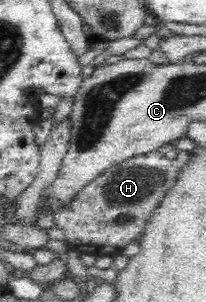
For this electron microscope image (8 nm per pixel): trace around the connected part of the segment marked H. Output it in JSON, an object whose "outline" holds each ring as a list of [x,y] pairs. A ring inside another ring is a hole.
{"outline":[[[173,143],[162,145],[155,151],[145,155],[135,156],[103,171],[91,183],[88,183],[77,195],[58,212],[54,213],[54,223],[62,229],[68,244],[68,250],[75,251],[79,255],[90,254],[96,257],[114,256],[123,251],[127,244],[136,241],[147,219],[151,217],[151,211],[159,205],[163,195],[171,189],[176,174],[187,161],[187,152],[175,149]]]}

